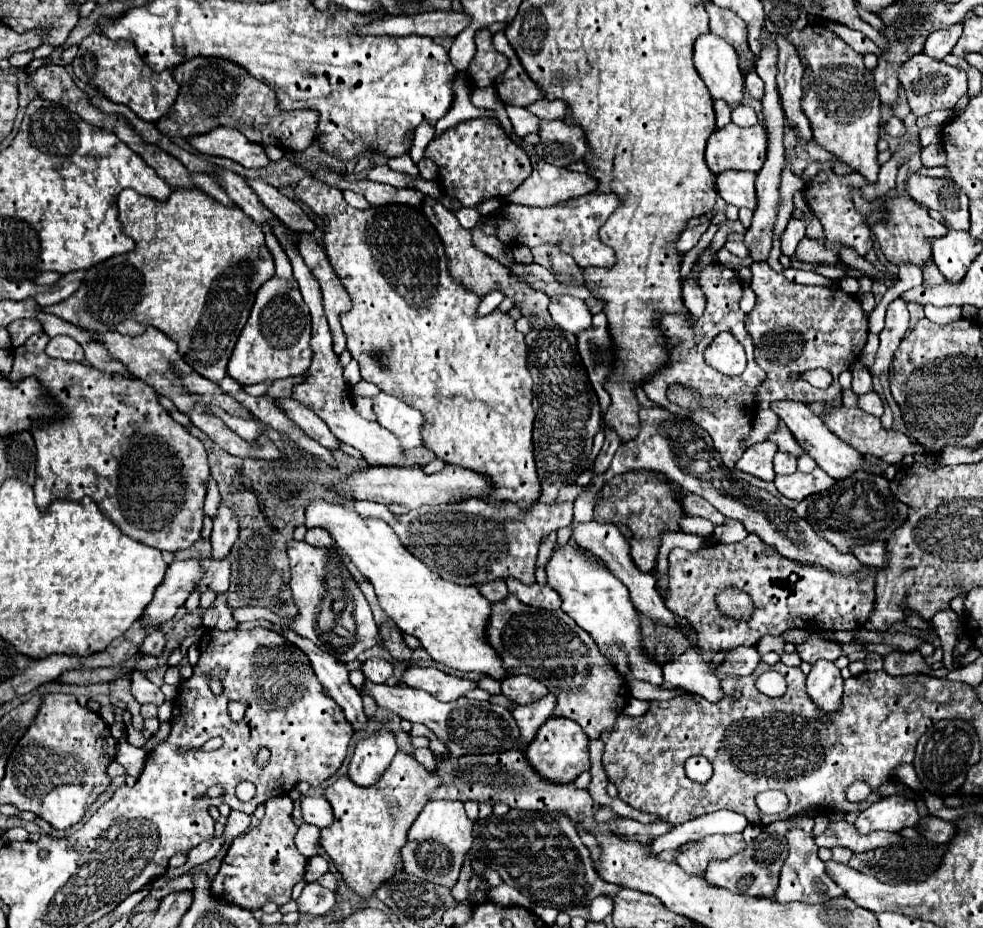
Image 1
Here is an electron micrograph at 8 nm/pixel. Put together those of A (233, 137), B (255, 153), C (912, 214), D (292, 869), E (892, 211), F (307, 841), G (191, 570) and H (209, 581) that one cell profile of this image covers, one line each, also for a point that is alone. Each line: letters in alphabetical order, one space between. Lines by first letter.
A B
C E
D
F
G
H

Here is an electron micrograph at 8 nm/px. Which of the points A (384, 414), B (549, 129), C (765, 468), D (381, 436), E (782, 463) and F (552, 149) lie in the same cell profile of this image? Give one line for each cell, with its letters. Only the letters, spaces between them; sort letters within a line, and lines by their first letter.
A
B F
C
D
E

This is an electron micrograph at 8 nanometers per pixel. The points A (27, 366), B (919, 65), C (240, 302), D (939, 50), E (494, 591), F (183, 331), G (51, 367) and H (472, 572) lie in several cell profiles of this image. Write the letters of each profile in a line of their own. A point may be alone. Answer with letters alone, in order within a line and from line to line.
A G
B
C F
D
E
H

